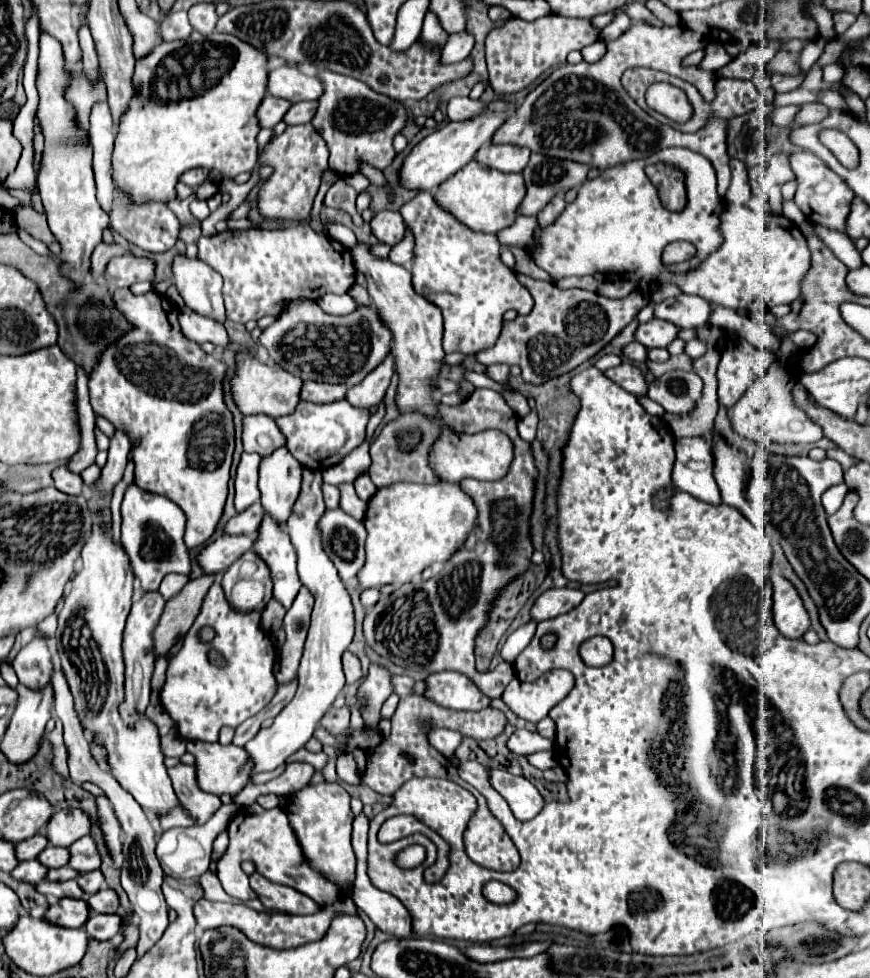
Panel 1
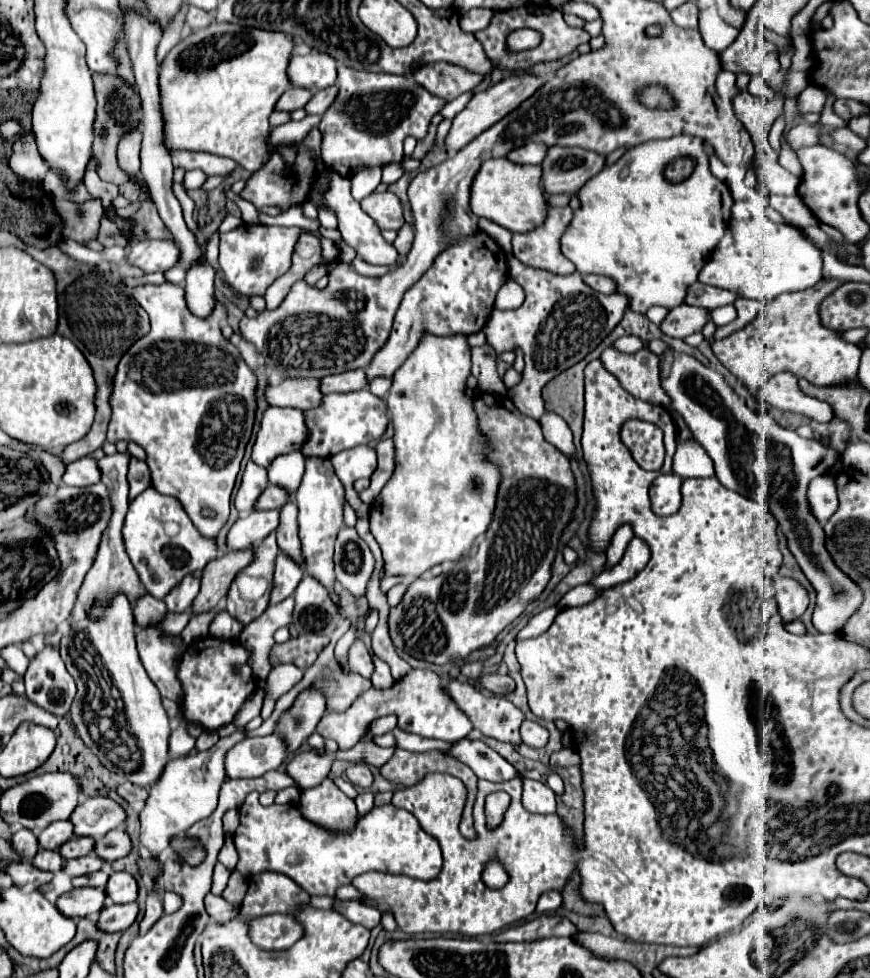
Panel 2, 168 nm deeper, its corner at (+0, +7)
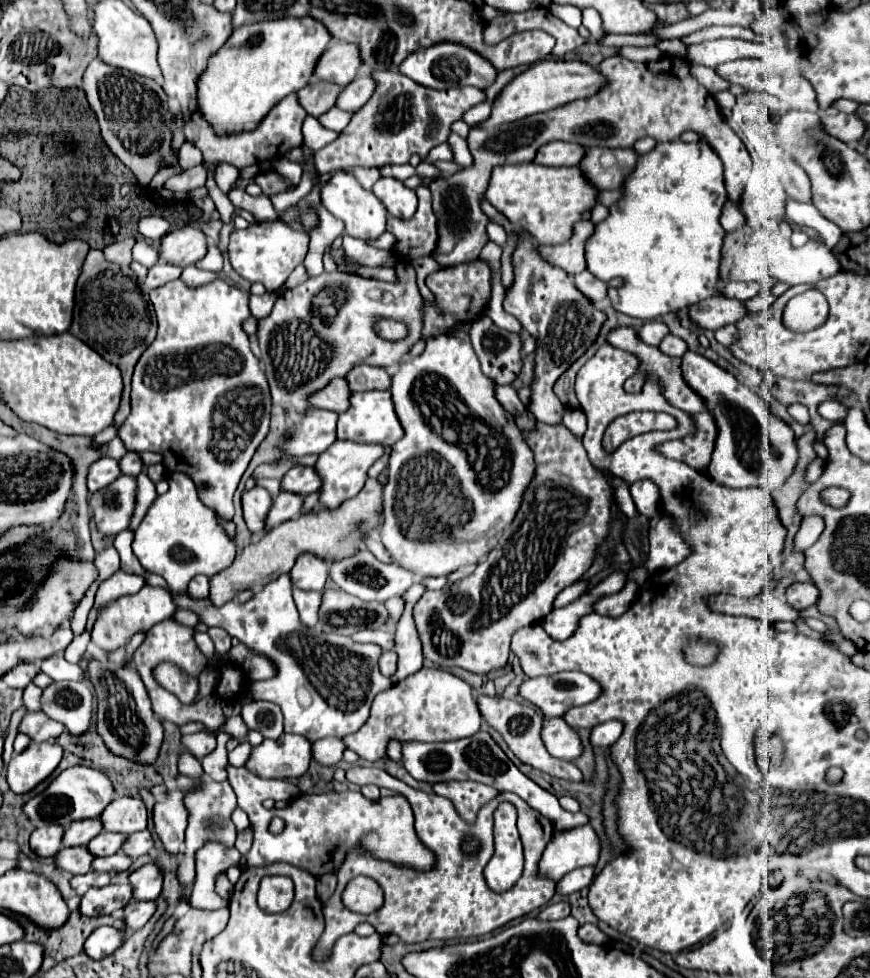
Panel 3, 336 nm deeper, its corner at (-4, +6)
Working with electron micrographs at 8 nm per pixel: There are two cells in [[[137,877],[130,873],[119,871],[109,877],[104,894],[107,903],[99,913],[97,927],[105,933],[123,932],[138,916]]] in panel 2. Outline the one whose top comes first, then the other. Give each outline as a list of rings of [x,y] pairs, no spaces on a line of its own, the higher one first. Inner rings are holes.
[[[119,871],[109,877],[104,894],[112,904],[126,904],[136,902],[138,886],[137,877],[130,873]]]
[[[136,902],[126,904],[105,903],[99,913],[97,927],[105,933],[123,932],[136,920],[138,905]]]

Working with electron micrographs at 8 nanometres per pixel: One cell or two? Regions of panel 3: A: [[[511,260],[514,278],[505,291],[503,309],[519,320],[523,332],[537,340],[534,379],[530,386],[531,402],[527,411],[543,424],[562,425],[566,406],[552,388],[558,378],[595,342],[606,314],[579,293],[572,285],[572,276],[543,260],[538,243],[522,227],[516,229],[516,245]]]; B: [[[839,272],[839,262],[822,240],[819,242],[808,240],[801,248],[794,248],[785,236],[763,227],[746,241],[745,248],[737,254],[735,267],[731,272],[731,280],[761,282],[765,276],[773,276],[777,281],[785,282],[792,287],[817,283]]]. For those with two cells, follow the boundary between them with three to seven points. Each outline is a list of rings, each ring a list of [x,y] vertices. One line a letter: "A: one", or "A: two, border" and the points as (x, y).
A: one
B: one

